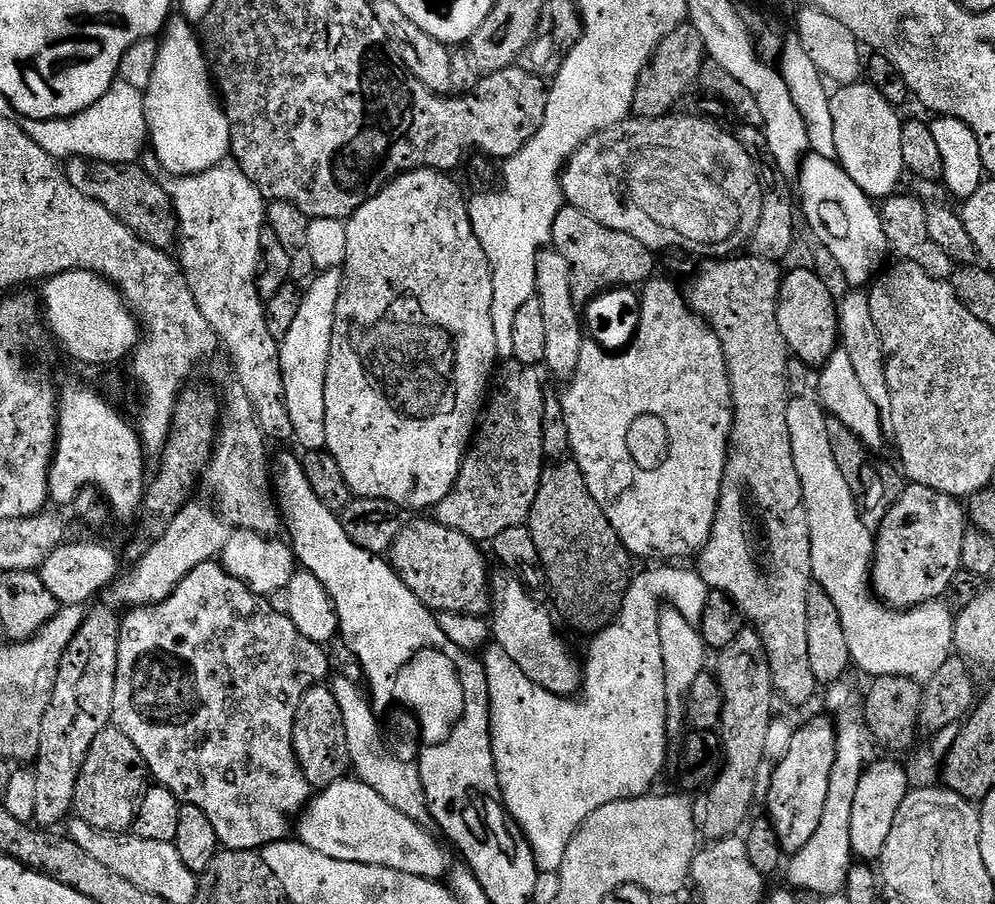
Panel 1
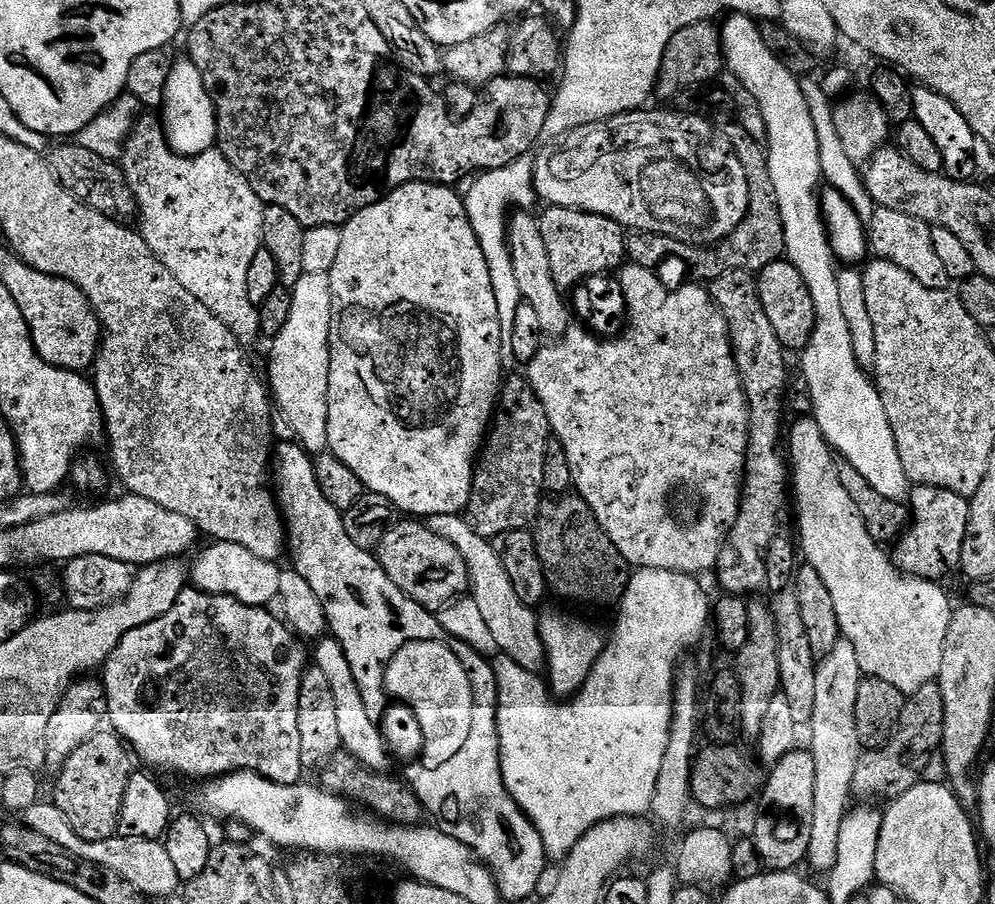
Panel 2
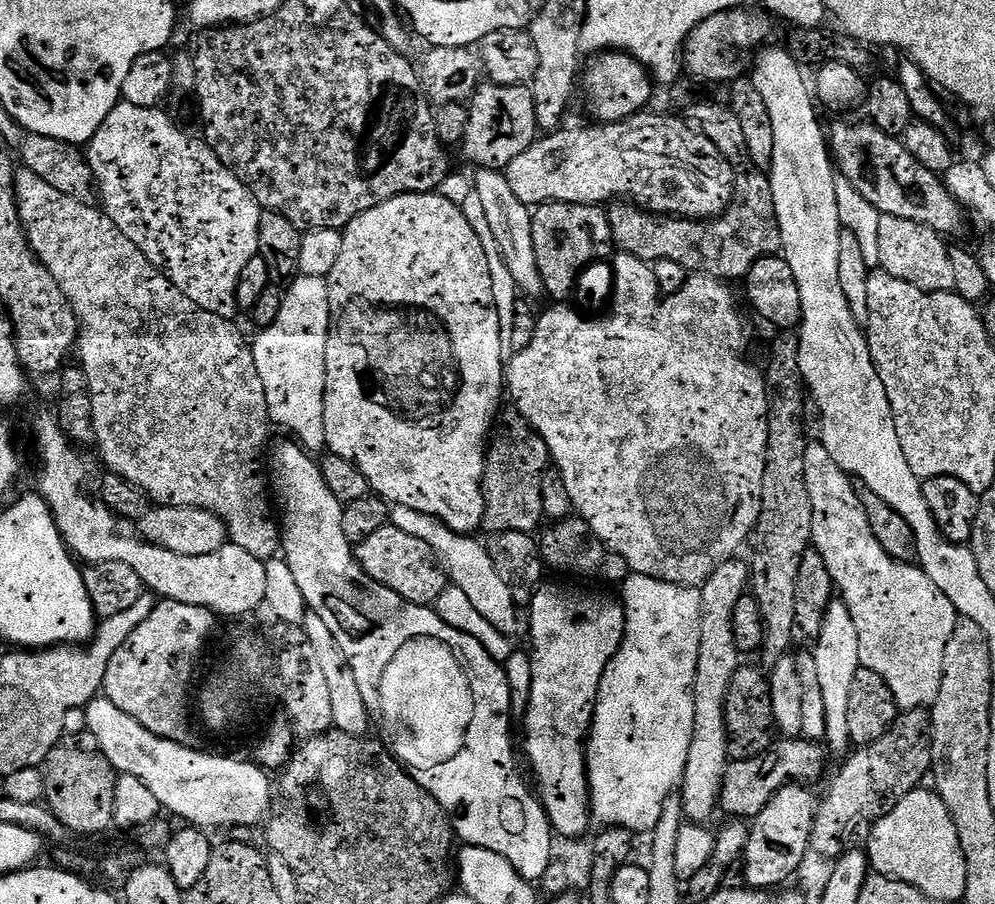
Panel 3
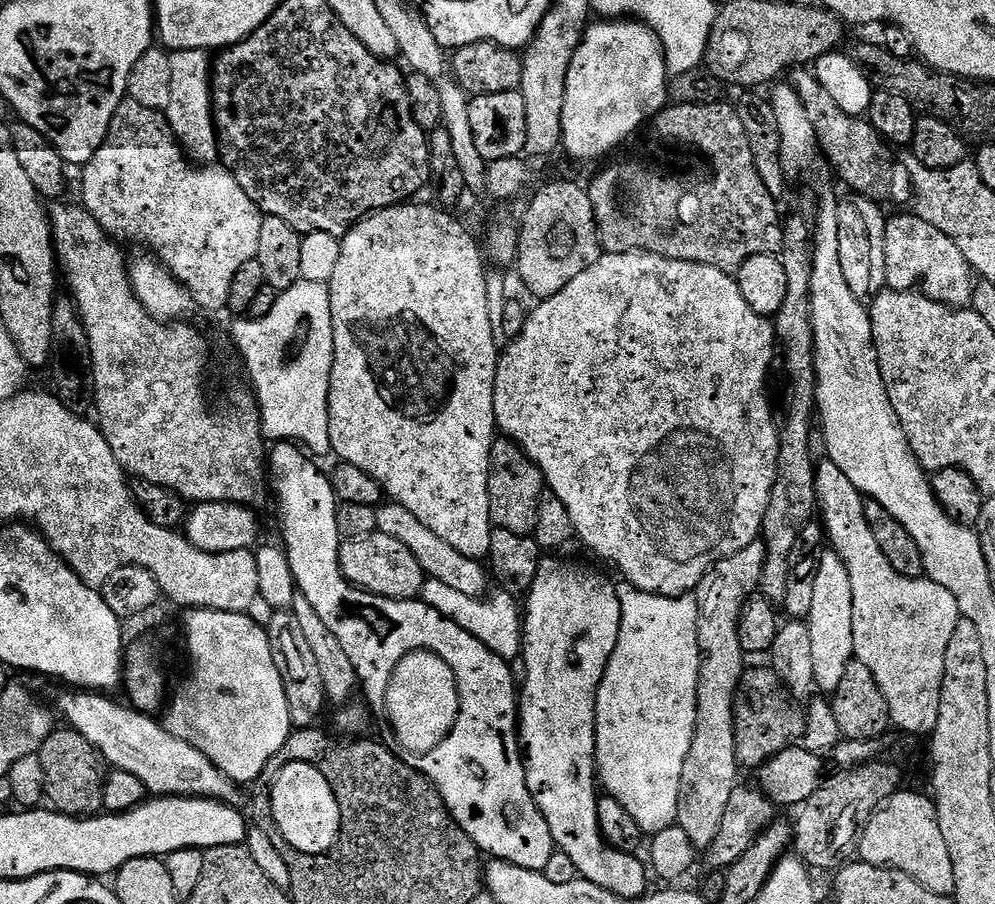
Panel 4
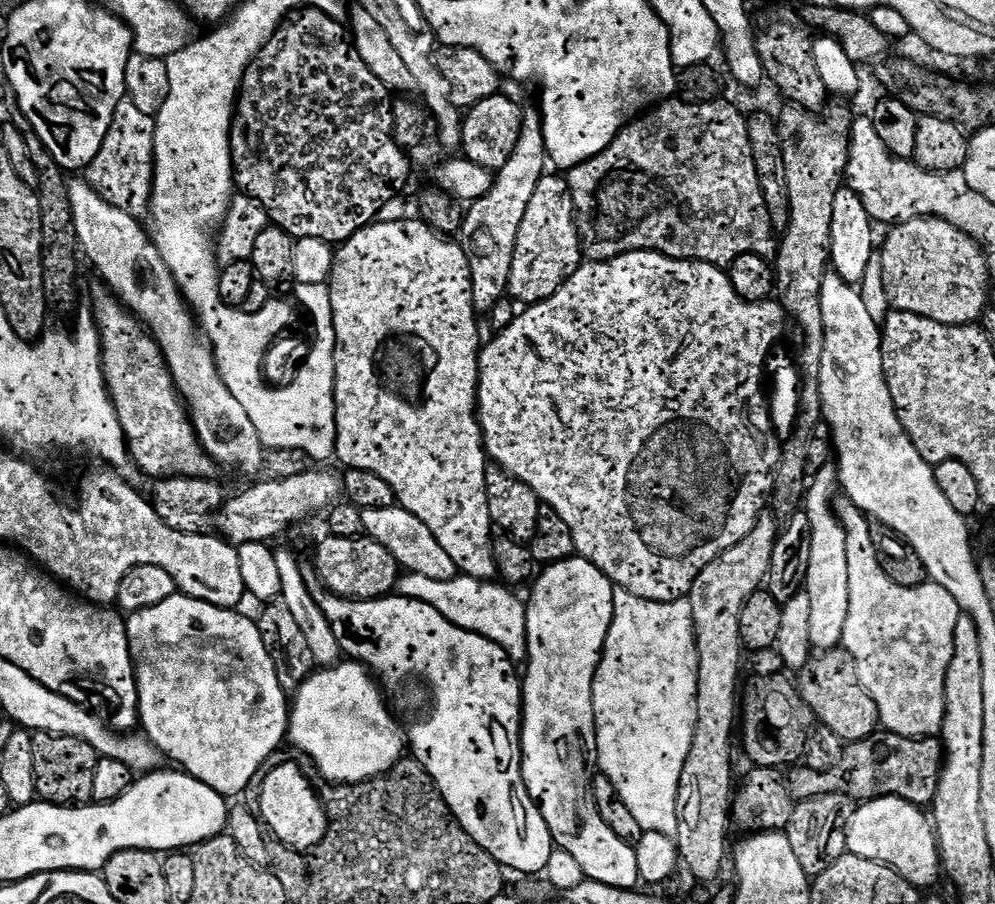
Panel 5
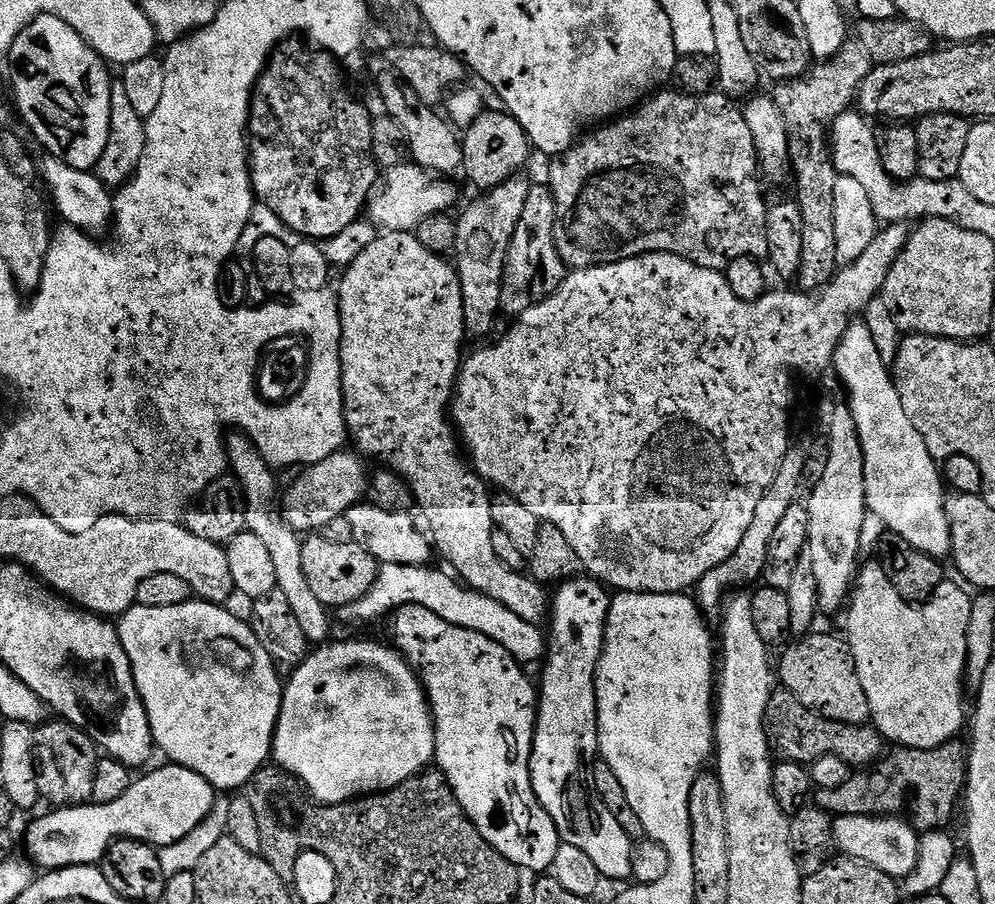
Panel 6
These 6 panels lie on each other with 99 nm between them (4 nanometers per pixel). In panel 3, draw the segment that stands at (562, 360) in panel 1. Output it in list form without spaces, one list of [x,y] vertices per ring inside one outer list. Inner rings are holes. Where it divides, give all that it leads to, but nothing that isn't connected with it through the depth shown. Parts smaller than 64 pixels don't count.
[[[481,168],[475,173],[476,188],[474,195],[482,202],[482,211],[486,213],[486,222],[490,226],[490,234],[494,234],[494,242],[498,242],[498,250],[506,262],[506,270],[510,270],[510,278],[514,278],[517,289],[524,292],[525,297],[545,295],[542,274],[538,274],[538,257],[534,254],[534,230],[532,229],[533,209],[523,204],[510,190],[510,182],[503,171],[494,168]]]

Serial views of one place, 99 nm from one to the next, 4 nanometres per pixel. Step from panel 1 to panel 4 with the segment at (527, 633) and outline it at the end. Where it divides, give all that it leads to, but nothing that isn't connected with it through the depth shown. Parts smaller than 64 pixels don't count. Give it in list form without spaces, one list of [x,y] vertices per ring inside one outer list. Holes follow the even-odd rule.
[[[388,502],[376,508],[376,517],[379,532],[398,538],[398,542],[402,542],[402,546],[406,546],[406,550],[410,550],[410,554],[414,554],[414,558],[418,558],[418,562],[424,567],[425,577],[438,582],[446,582],[446,586],[450,586],[454,590],[462,590],[462,594],[471,596],[483,597],[489,591],[490,576],[485,565],[474,558],[466,558],[466,554],[458,554],[458,550],[454,550],[454,546],[442,542],[442,538],[438,538],[438,534],[426,530],[426,526],[422,526],[422,522],[418,522],[418,518],[414,518],[414,514],[410,514],[410,510],[406,510],[395,502]]]

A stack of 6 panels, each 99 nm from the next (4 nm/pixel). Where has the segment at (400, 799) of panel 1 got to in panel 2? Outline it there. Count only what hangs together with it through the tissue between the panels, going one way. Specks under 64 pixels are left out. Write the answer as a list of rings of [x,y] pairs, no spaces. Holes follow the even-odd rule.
[[[320,638],[315,644],[314,666],[326,674],[330,687],[334,689],[334,715],[338,717],[338,738],[341,749],[348,755],[358,758],[370,770],[388,772],[391,764],[394,763],[393,757],[383,740],[381,725],[373,709],[366,707],[362,702],[362,690],[358,690],[358,682],[354,682],[354,670],[350,670],[350,662],[346,662],[346,650],[342,650],[342,646],[335,638]]]

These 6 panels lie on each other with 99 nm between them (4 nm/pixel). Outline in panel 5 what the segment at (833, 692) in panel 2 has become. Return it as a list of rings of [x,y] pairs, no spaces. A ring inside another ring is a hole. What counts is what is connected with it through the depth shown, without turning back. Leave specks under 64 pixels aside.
[[[828,464],[826,470],[821,470],[817,476],[811,477],[802,505],[802,510],[810,518],[812,531],[810,570],[806,574],[804,583],[810,598],[810,642],[813,649],[820,654],[843,645],[846,614],[850,614],[850,573],[846,563],[846,530],[834,507],[839,488],[840,474],[837,465]]]

